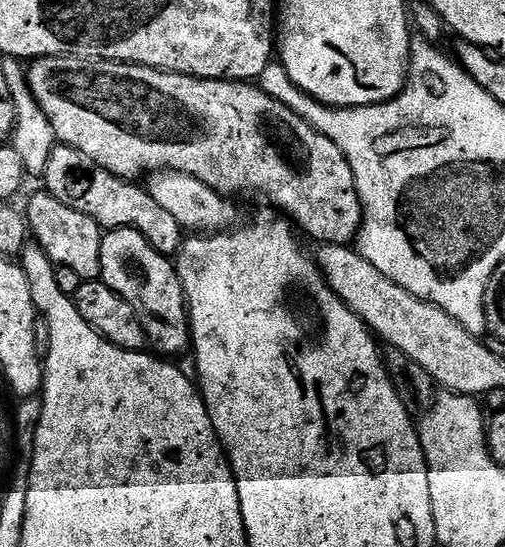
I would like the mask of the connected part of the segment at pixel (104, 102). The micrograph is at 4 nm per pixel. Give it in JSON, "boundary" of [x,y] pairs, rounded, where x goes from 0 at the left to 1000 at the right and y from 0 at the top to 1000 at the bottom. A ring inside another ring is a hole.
{"boundary":[[[81,102],[77,110],[57,112],[55,144],[59,163],[95,223],[103,223],[107,254],[115,263],[133,263],[137,271],[158,274],[158,282],[174,282],[182,296],[190,296],[206,311],[244,325],[281,325],[307,314],[354,314],[372,318],[380,325],[396,325],[404,340],[428,347],[450,362],[469,360],[469,351],[505,351],[529,366],[529,375],[541,377],[552,389],[564,391],[592,419],[598,417],[630,439],[632,448],[681,446],[687,450],[703,444],[711,420],[717,417],[717,371],[705,347],[705,333],[697,318],[697,303],[681,289],[673,267],[657,260],[642,245],[634,245],[594,208],[570,201],[562,186],[523,172],[523,165],[503,150],[475,146],[390,146],[384,139],[366,139],[347,132],[319,132],[293,121],[275,117],[240,117],[228,110],[188,110],[160,102]]]}

